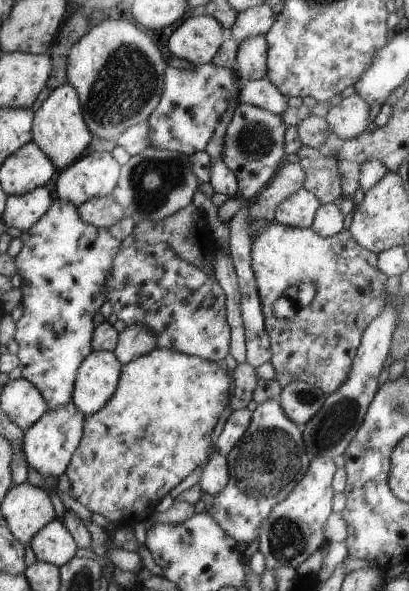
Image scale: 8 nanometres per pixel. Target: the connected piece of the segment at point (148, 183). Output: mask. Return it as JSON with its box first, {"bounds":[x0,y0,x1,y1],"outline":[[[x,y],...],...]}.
{"bounds":[109,147,198,224],"outline":[[[148,147],[136,155],[130,155],[128,162],[119,166],[116,185],[109,195],[122,208],[122,220],[134,220],[138,224],[140,220],[162,220],[187,206],[198,186],[188,155]]]}

